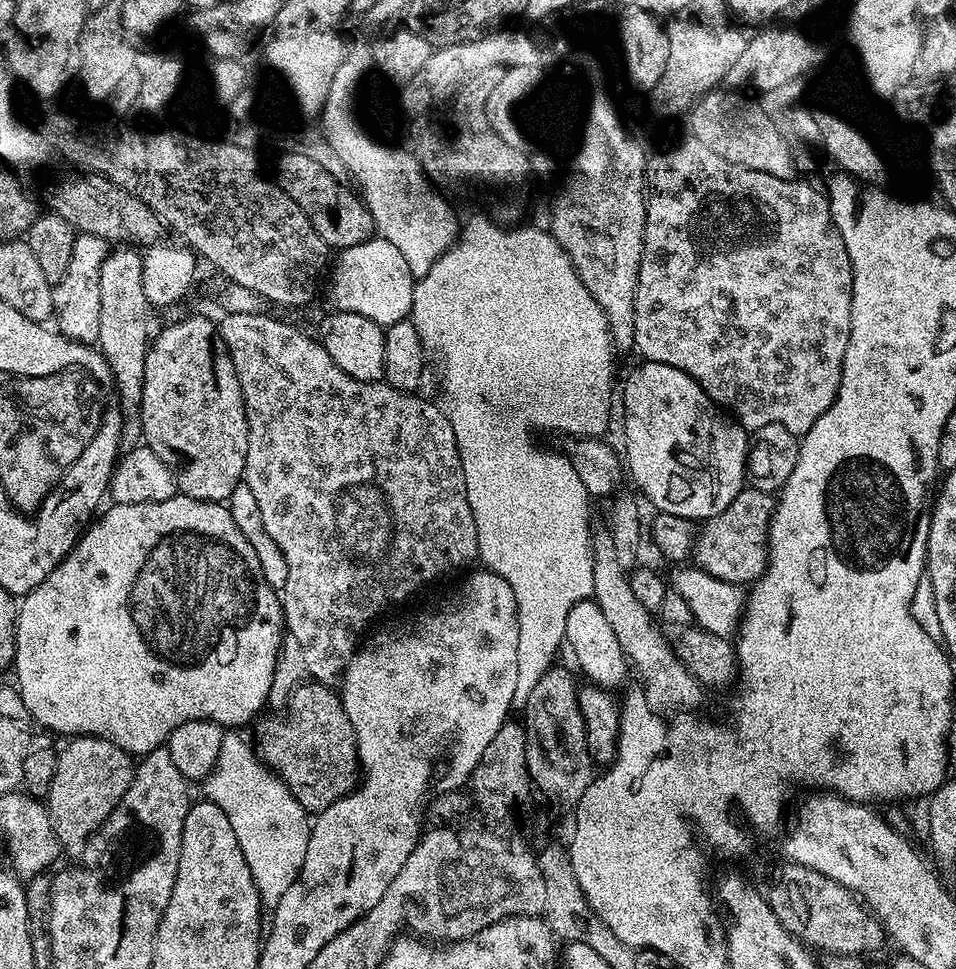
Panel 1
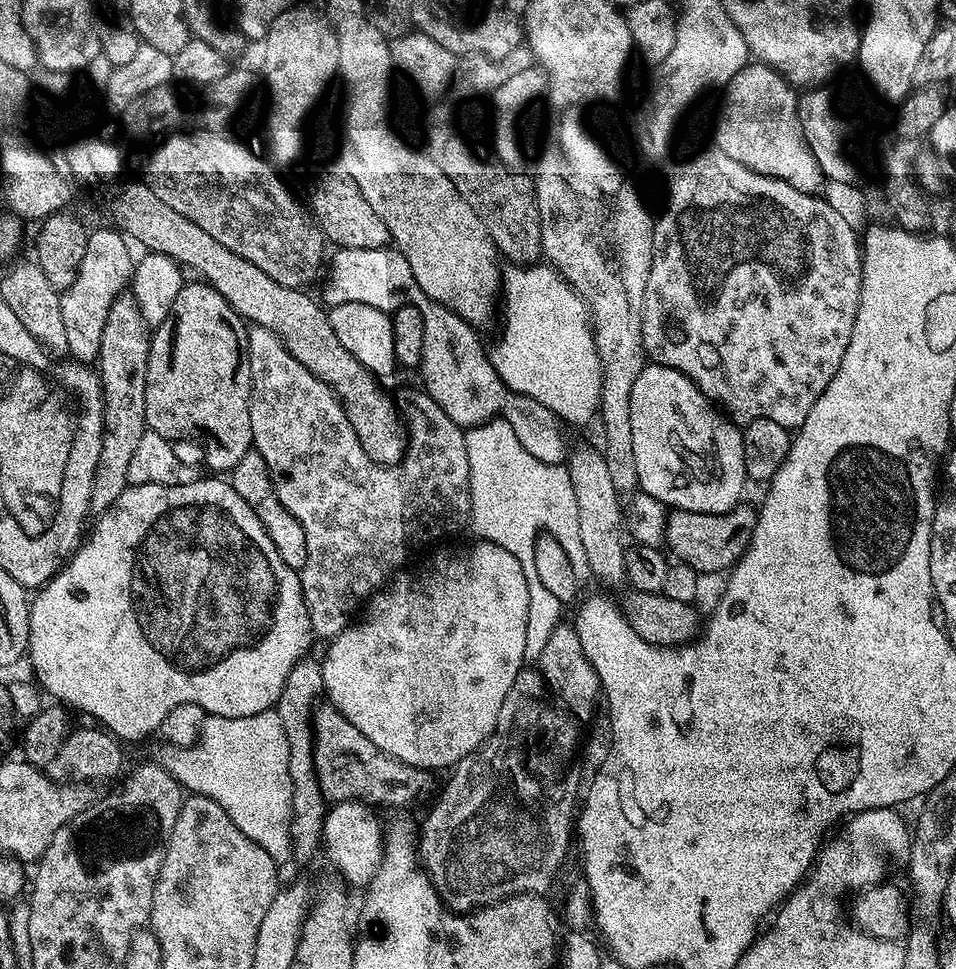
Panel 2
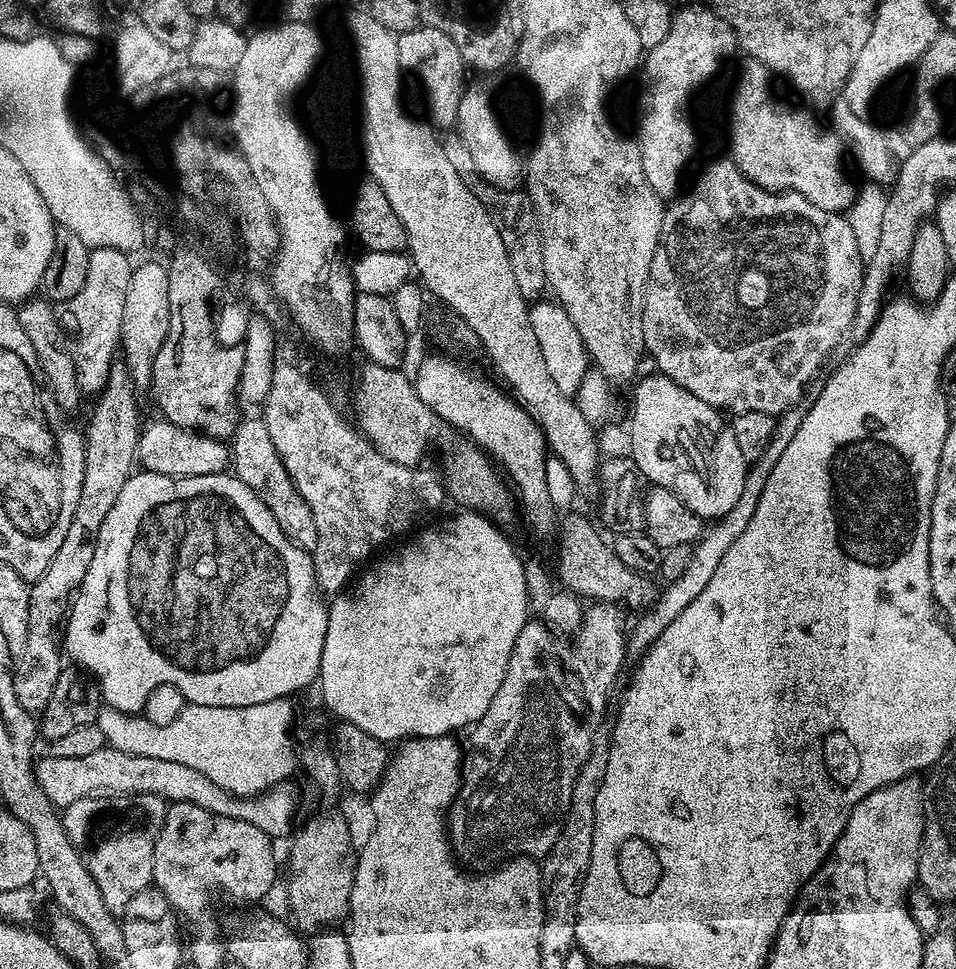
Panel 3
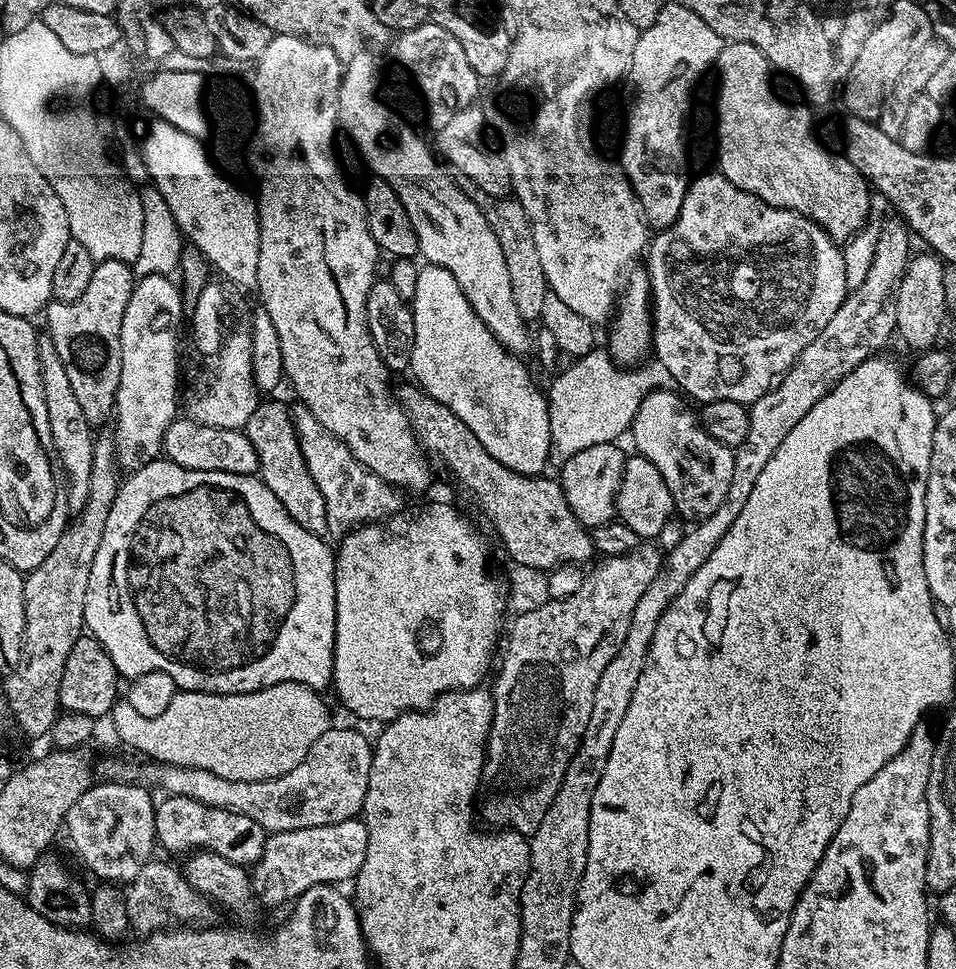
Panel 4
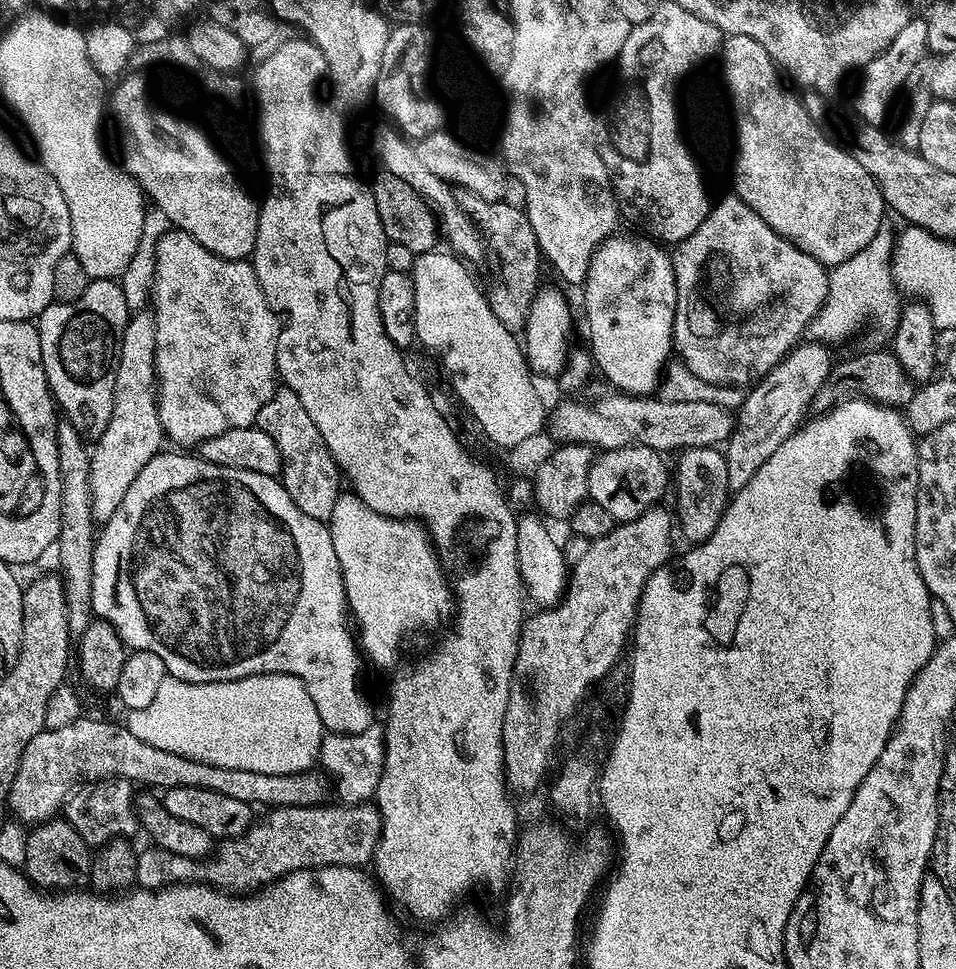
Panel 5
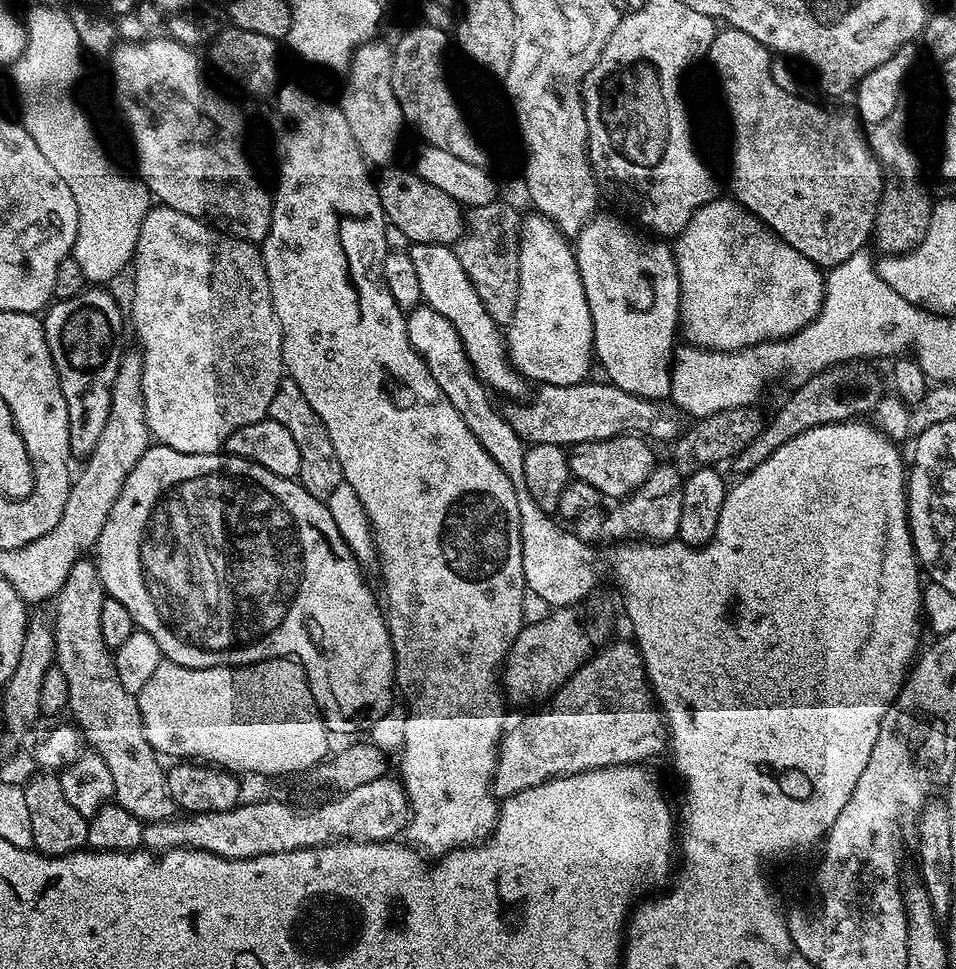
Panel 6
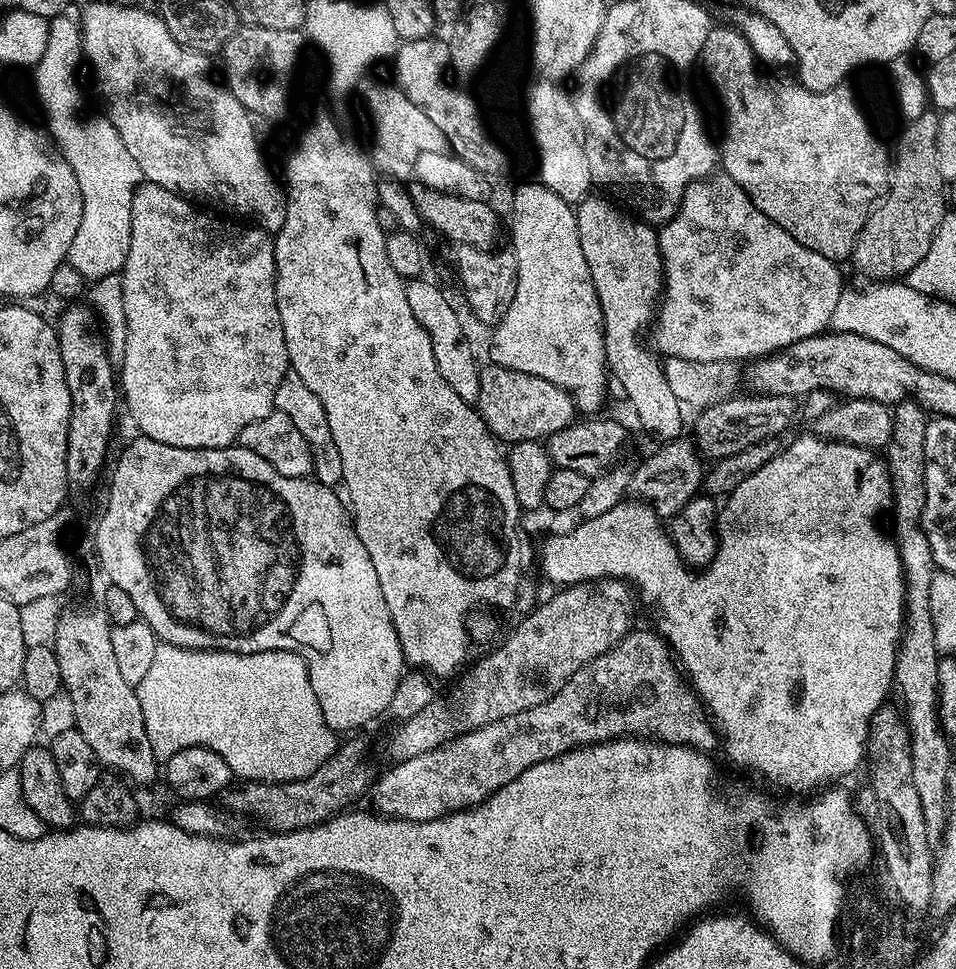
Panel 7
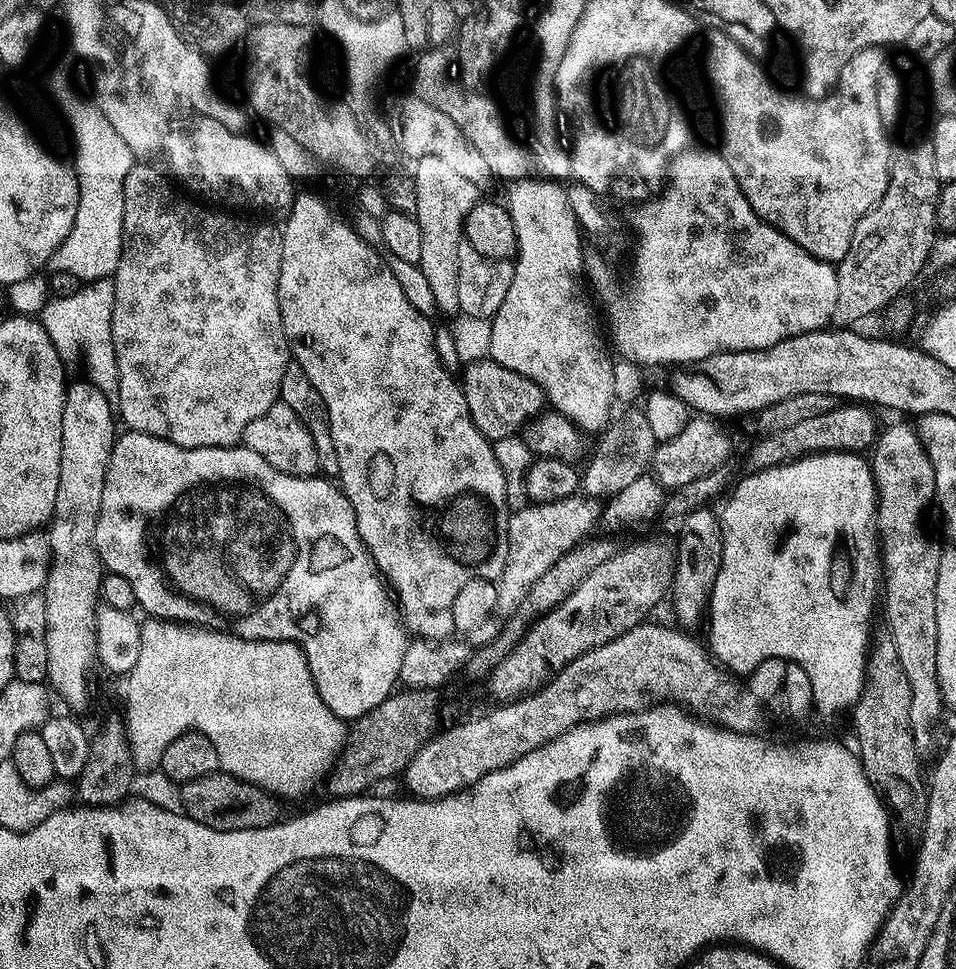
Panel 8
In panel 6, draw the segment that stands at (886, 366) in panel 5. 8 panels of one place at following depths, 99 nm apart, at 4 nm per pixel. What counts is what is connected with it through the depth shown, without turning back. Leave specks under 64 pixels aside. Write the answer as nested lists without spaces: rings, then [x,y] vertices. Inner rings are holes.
[[[840,364],[837,368],[828,368],[817,376],[809,378],[805,384],[800,384],[788,396],[788,401],[781,406],[776,414],[776,421],[770,423],[758,434],[756,438],[735,459],[730,467],[736,474],[755,472],[758,466],[766,462],[778,450],[778,446],[786,446],[792,438],[798,438],[798,434],[806,434],[808,430],[814,430],[818,426],[838,424],[841,422],[855,421],[862,412],[871,413],[886,395],[884,384],[880,376],[868,364]]]

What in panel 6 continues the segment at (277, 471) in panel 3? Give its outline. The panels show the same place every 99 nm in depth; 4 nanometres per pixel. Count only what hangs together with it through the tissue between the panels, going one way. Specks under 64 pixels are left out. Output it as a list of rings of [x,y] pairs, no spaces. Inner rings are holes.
[[[290,378],[281,379],[274,402],[270,402],[268,407],[267,419],[282,422],[282,426],[290,430],[294,442],[298,442],[298,454],[302,454],[298,482],[310,494],[327,501],[328,496],[334,494],[334,489],[344,483],[342,465],[338,462],[338,453],[334,451],[334,442],[330,442],[330,434],[326,434],[326,426],[322,426],[322,418],[314,414],[314,406],[310,406],[310,402],[306,402],[306,394],[298,390],[298,382]]]

